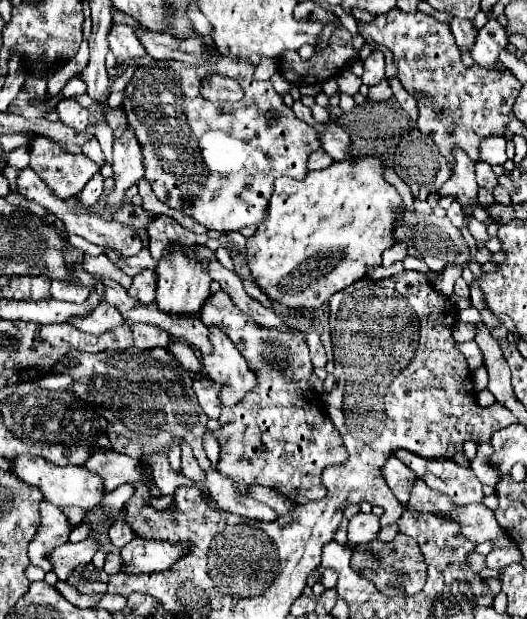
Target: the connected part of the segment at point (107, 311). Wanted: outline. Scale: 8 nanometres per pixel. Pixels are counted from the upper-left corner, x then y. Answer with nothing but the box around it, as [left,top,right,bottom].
[70,301,124,335]

